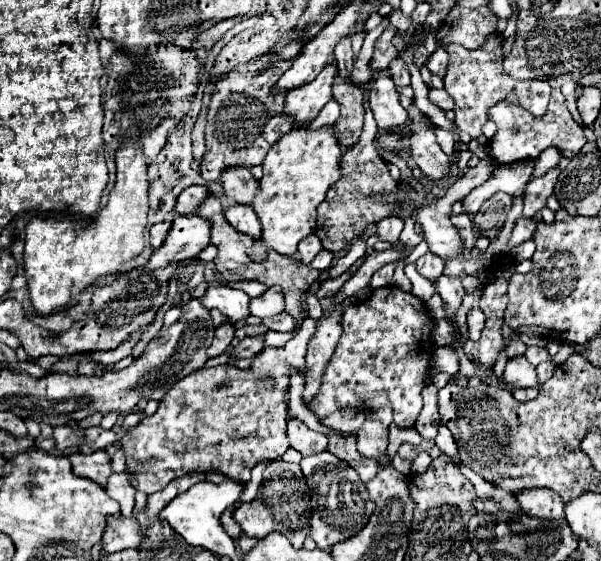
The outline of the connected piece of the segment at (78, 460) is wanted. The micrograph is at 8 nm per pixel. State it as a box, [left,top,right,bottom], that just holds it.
[69,450,111,486]

